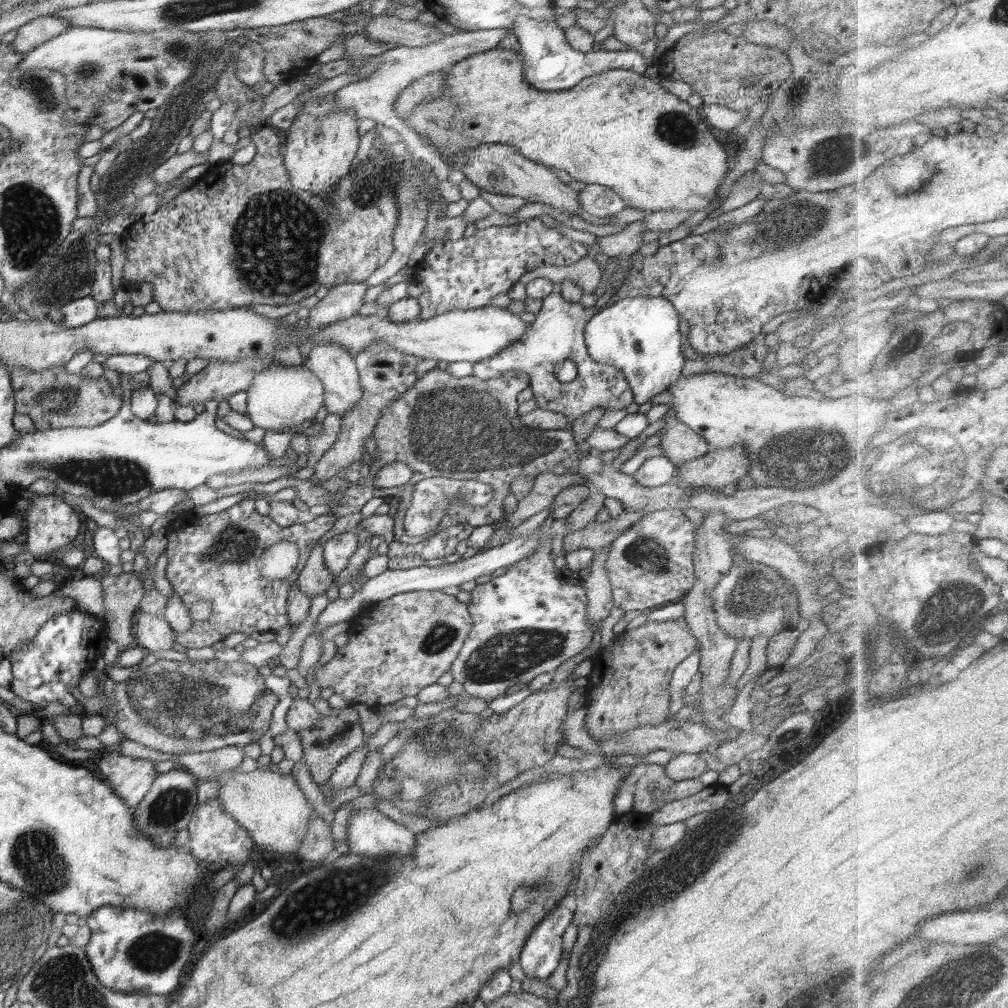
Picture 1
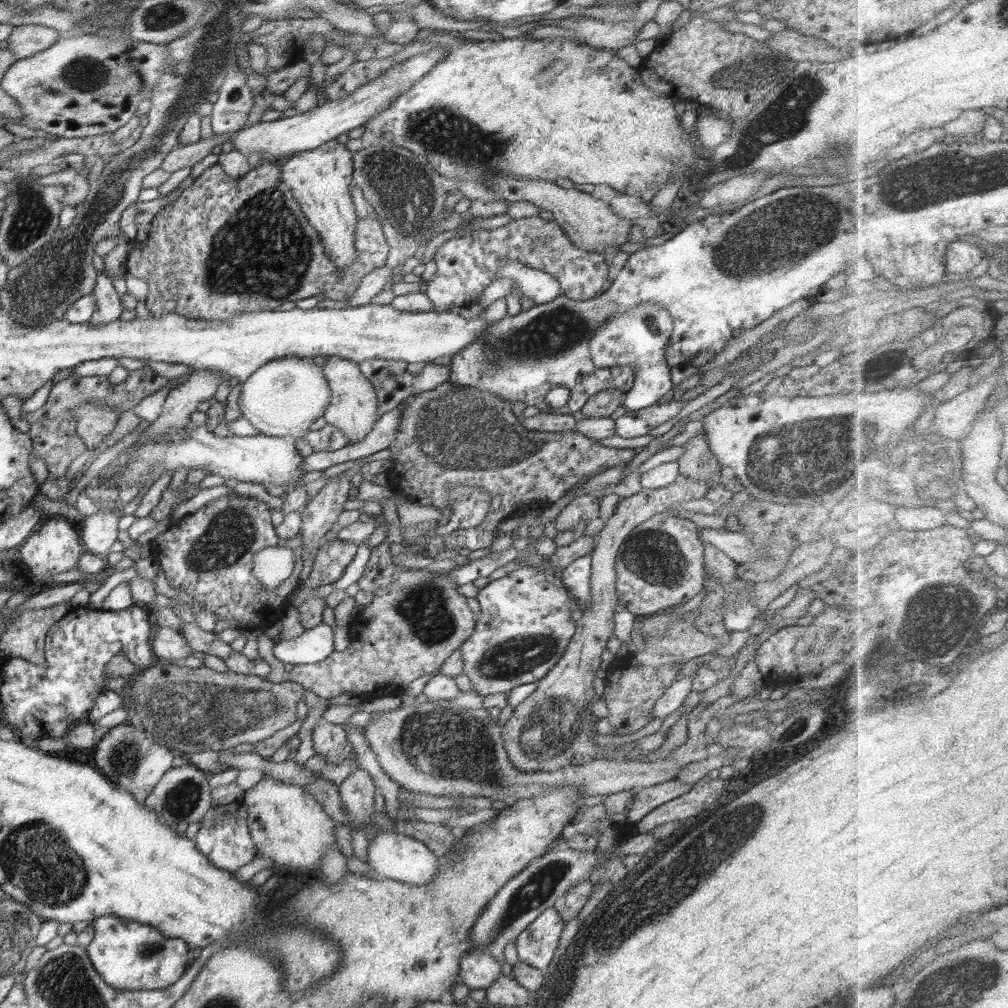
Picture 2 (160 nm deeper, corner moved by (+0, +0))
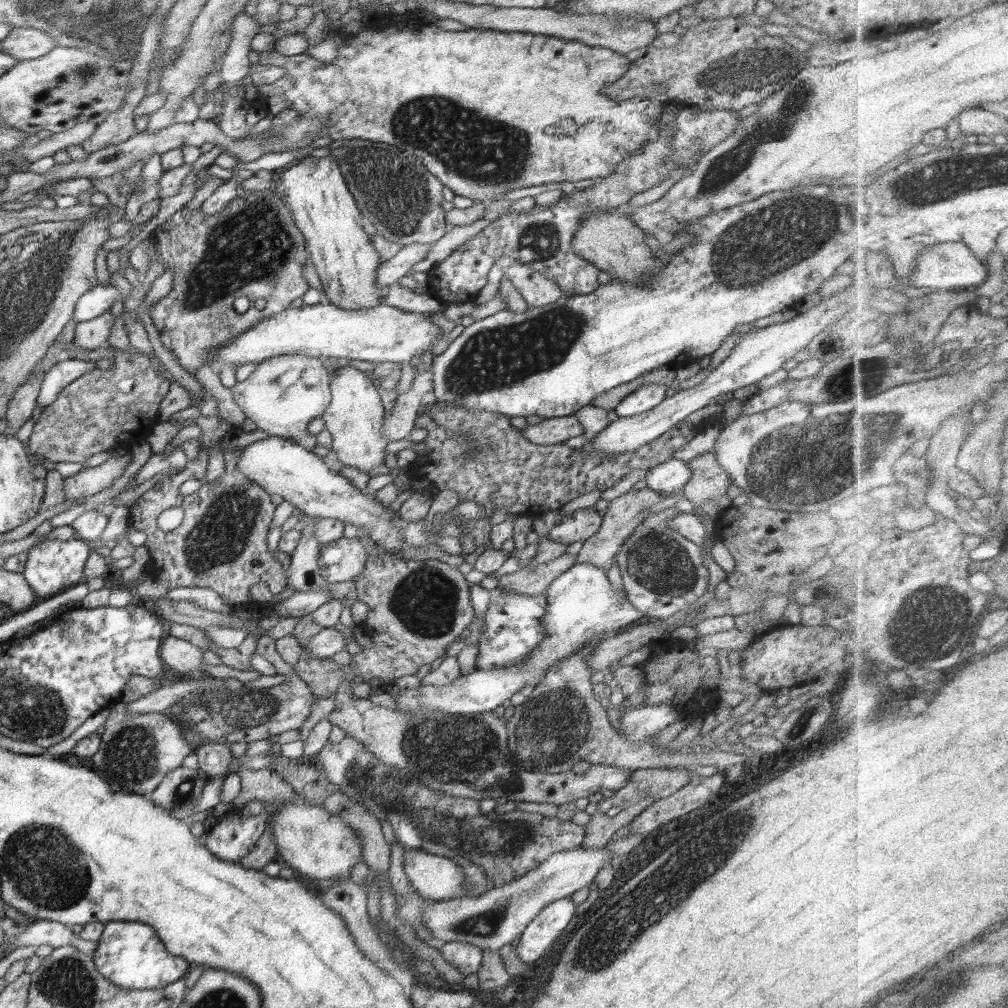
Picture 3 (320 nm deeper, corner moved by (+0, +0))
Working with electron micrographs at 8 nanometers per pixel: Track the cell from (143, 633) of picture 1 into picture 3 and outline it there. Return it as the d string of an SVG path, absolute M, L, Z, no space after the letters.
M168 636L160 644L160 656L166 667L180 674L199 674L202 672L202 653L204 650L186 640Z

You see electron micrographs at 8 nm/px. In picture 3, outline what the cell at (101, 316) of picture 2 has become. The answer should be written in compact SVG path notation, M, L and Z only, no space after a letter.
M107 310L92 320L79 322L75 328L73 341L84 350L96 350L106 345L113 324L113 314L111 310Z

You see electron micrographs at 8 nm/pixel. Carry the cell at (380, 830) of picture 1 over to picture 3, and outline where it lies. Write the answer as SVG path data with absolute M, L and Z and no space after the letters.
M421 848L405 850L403 869L417 893L431 901L454 898L455 892L465 889L465 874L458 863Z

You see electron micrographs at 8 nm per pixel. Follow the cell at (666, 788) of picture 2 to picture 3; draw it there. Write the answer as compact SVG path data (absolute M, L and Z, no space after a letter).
M643 798L638 804L629 806L626 810L621 810L616 816L596 811L591 815L590 821L585 825L585 837L581 848L602 848L607 846L607 842L614 836L616 830L635 819L643 810L646 810L654 801L651 798Z

